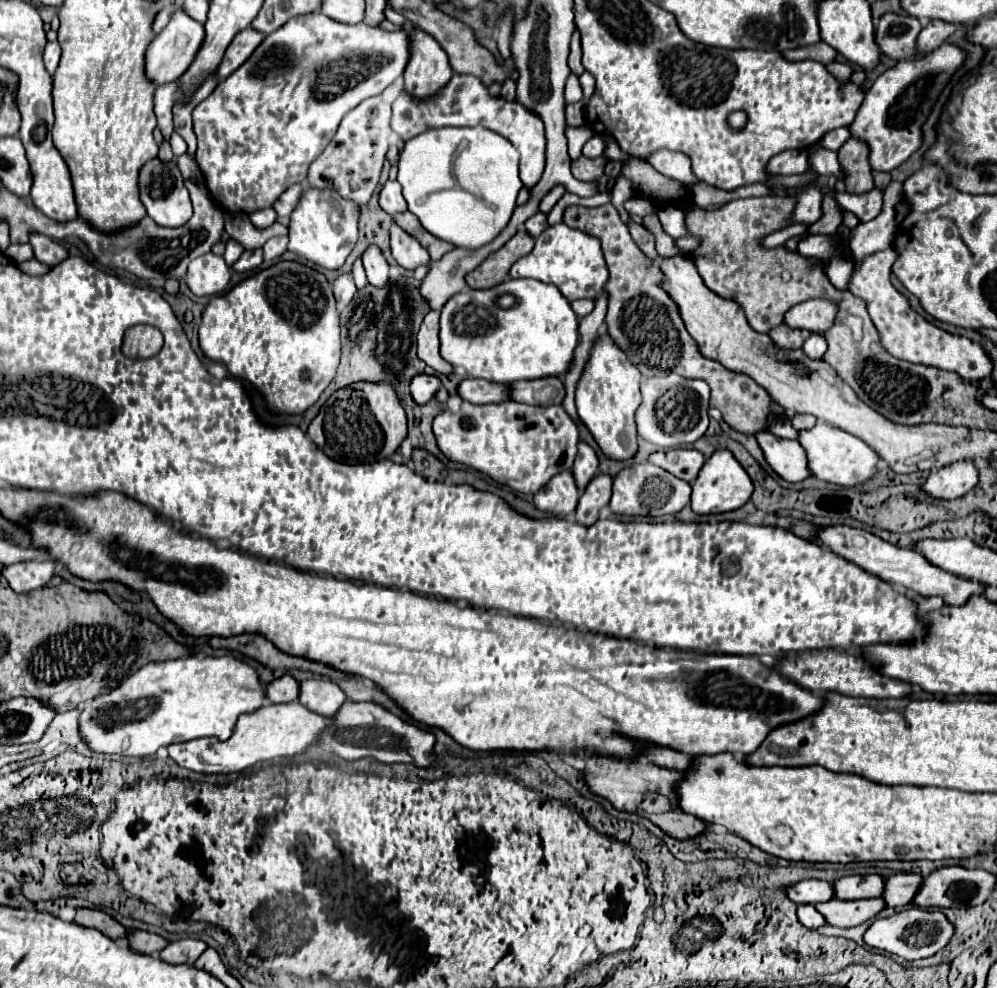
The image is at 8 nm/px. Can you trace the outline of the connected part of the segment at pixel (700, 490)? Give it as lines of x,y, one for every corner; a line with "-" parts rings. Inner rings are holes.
718,449
700,469
698,479
692,485
692,511
698,515
712,515
712,513
726,513
740,509
752,495
754,487
748,473
742,465
734,459
728,449

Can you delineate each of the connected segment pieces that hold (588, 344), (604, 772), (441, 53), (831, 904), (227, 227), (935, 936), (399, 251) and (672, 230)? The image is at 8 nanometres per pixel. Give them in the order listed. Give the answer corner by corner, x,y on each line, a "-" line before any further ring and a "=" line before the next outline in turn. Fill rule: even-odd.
604,292
601,297
595,300
593,311
585,316
579,324
579,343
574,351
574,357
568,369
568,373
563,376
565,386
565,397
563,406
566,412
574,421
581,421
575,404
575,390
577,382
581,376
583,367
589,358
590,350
599,335
599,329
604,322
607,311
608,299
=
586,755
586,771
584,779
588,787
596,793
606,797
618,811
628,811
628,813
640,813
644,815
646,811
640,809
640,803
650,795
658,793
662,797
668,797
674,807
678,807
678,793
676,785
684,779
684,773
680,771
670,771
656,767
644,759
640,761
618,761
618,759
606,759
598,755
=
404,27
410,33
410,61
404,71
404,89
414,99
432,99
452,79
446,51
428,33
=
880,897
874,899
860,899
860,901
838,901
830,899
826,903
814,905
826,919
828,925
836,927
854,927
868,919
872,919
876,913
884,909
884,901
=
224,213
224,231
244,245
244,249
260,249
270,237
288,235
288,227
274,223
268,229
256,229
244,213
=
912,907
912,909
906,909
906,911
892,915
888,919
876,919
870,925
870,929
864,933
864,943
868,947
900,955
906,961
914,961
914,959
930,957
936,951
940,951
942,947
946,947
952,933
954,933
954,925
944,917
944,913
=
392,223
390,229
390,245
392,245
392,257
404,269
414,271
416,267
426,265
430,261
430,255
424,251
424,247
410,235
406,235
406,231
396,227
396,223
=
660,207
658,219
662,223
662,229
672,239
688,235
688,231
684,229
684,213
682,213
682,209
678,209
678,207

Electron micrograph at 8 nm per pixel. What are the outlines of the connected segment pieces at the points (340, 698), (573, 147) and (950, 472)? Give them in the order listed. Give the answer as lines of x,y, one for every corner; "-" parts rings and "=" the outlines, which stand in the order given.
310,679
300,683
300,703
318,711
320,715
332,717
338,713
342,703
346,703
344,691
328,679
=
586,125
580,127
566,127
566,139
568,139
568,153
570,159
578,159
582,155
582,147
584,143
592,137
592,129
=
960,461
938,471
932,471
926,483
920,487
934,499
958,499
966,495
978,483
978,471
974,463

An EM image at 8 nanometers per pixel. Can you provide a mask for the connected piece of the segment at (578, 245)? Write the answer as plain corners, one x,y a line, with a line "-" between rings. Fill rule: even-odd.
558,223
554,227
548,227
538,239
536,247
530,255
518,259
512,269
510,277
530,277
542,283
556,285
562,295
570,301
574,299
596,299
596,295
602,293
604,283
608,281
608,267
602,257
602,249
596,237
586,235
578,229
570,229
564,223

